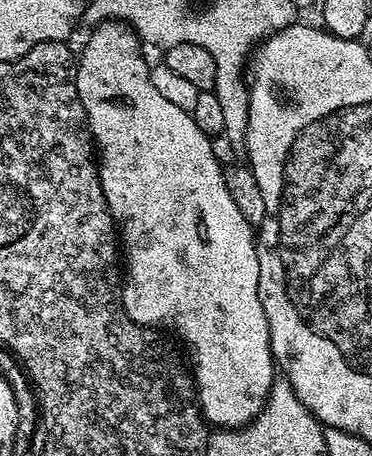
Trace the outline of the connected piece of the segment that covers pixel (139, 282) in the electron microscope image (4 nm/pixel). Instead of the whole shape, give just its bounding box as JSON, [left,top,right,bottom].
[75,21,277,429]

